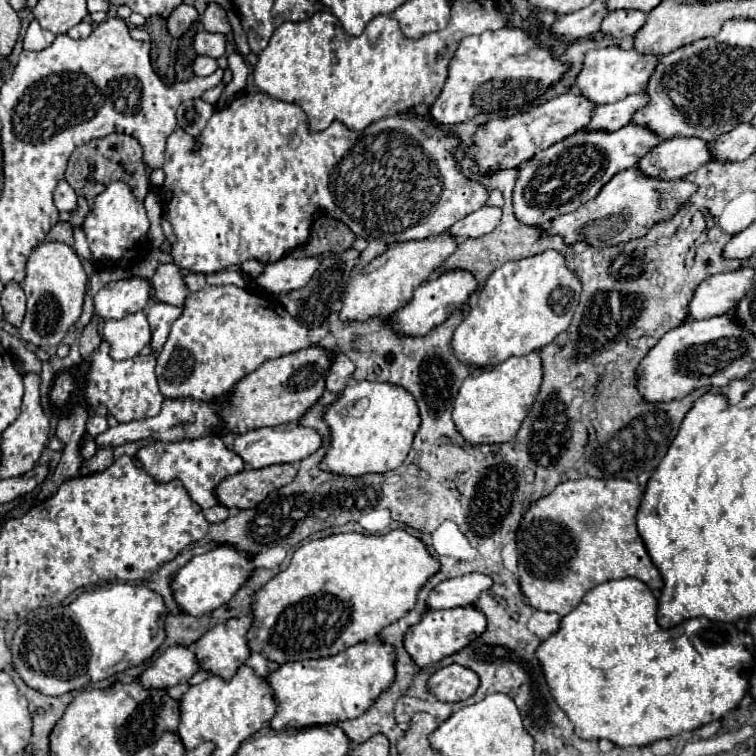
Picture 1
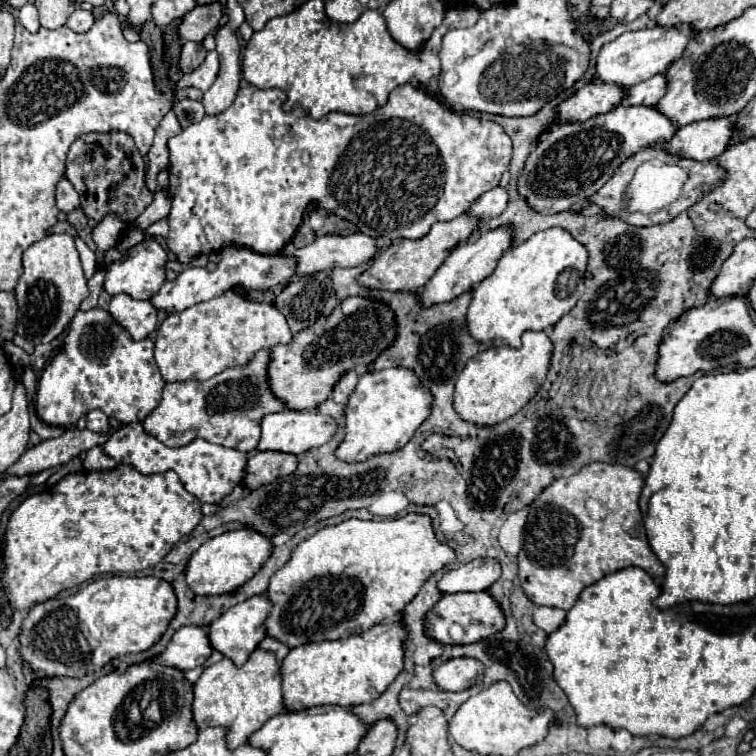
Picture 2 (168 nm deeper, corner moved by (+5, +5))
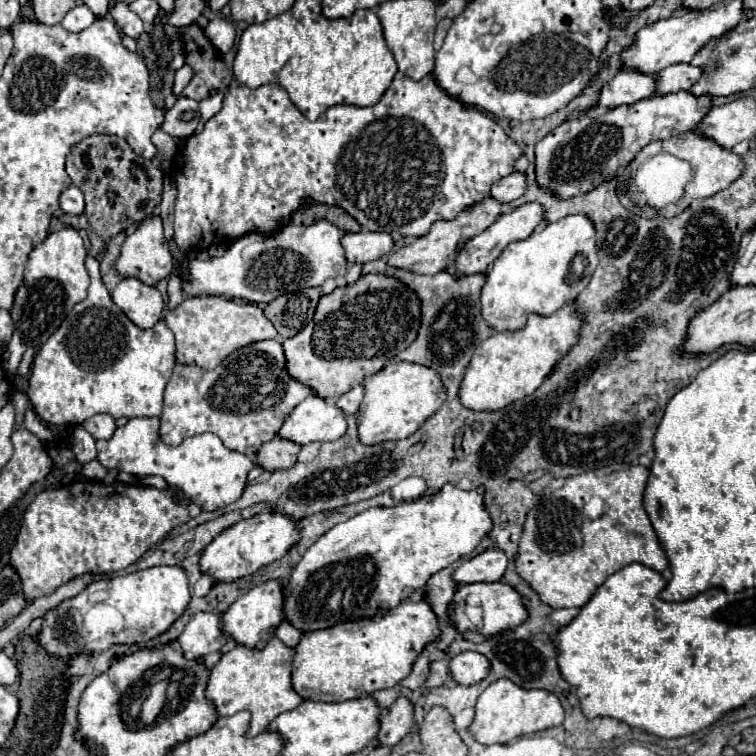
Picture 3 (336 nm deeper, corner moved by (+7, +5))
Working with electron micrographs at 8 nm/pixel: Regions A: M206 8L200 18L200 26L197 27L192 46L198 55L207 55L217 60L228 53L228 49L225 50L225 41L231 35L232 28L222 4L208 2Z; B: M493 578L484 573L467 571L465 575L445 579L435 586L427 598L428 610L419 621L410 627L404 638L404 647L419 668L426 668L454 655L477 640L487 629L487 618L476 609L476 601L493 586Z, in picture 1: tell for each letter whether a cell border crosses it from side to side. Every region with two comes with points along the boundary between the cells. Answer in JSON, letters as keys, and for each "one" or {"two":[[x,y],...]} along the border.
{"A":{"two":[[199,26],[205,30],[222,32],[227,37]]},"B":{"two":[[474,605],[451,608],[428,608]]}}

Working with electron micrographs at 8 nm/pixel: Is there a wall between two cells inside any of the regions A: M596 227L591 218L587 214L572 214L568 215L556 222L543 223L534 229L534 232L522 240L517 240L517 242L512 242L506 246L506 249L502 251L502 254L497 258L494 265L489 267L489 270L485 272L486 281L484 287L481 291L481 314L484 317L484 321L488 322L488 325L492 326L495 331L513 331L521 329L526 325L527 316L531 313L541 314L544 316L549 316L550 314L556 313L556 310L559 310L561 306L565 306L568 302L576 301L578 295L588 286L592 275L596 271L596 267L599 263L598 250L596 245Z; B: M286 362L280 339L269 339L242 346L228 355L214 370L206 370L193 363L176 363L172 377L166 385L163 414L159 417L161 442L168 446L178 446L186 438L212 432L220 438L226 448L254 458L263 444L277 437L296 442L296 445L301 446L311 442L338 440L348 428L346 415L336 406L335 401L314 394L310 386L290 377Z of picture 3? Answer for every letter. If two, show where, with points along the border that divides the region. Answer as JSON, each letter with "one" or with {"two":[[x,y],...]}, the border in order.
{"A":"one","B":{"two":[[313,393],[310,393],[284,419],[278,430],[279,436]]}}

